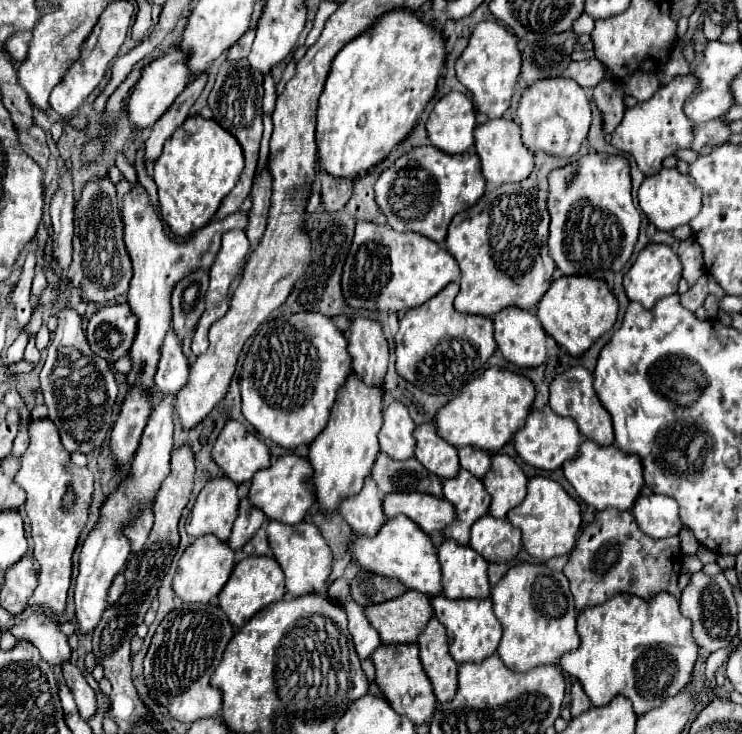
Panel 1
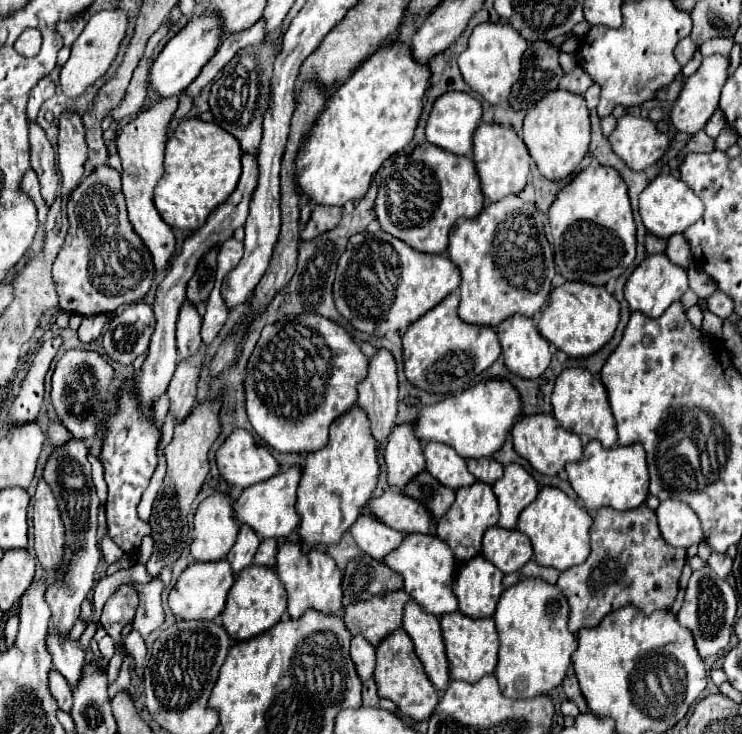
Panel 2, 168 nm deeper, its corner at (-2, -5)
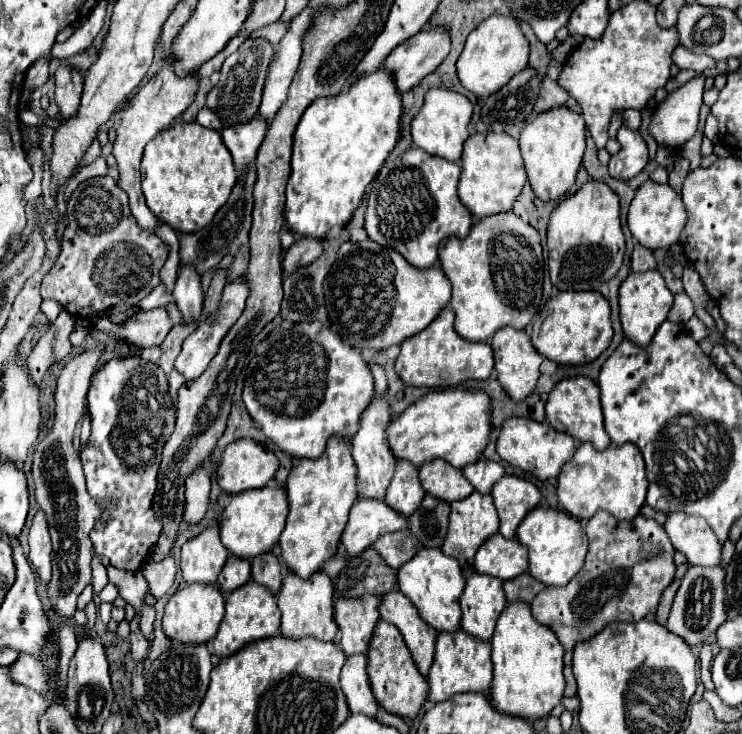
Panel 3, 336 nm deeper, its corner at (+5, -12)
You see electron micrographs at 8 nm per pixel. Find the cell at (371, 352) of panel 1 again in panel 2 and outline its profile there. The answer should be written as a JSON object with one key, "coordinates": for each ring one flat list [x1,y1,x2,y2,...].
{"coordinates":[[379,349,377,355,369,361,369,373,359,383,359,401,357,405,367,413,371,421,371,435,375,437,377,449,387,445,387,437,397,423,397,367,395,359,387,349]]}

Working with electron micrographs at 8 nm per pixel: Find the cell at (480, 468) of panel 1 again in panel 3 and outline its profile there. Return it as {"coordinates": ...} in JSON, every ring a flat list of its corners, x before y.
{"coordinates":[[486,458,466,466,462,472,470,480,470,484,482,494,490,494,492,486,504,476,504,468,500,464,496,464,496,462,486,460]]}

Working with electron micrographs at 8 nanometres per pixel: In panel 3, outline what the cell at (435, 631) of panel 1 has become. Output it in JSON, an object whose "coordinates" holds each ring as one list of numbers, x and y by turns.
{"coordinates":[[392,590,388,592,388,596,382,598,380,616,382,620,394,624,402,632,406,646,414,658,414,664,418,666,420,674,428,678,428,670,434,660,434,644,438,632,424,620,420,620,416,608,398,590]]}

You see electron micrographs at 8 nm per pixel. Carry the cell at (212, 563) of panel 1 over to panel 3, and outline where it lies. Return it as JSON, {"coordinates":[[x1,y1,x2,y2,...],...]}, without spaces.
{"coordinates":[[186,584,184,588,176,590,164,608,162,628,168,638,180,642,194,642,202,644,208,642,214,634,224,616,224,596,218,586,214,584]]}

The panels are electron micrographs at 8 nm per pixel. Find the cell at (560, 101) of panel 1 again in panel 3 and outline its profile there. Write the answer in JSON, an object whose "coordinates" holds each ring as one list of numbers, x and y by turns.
{"coordinates":[[552,108,548,112,536,114,520,134,520,150,524,158,524,166,528,172,528,180,532,184,534,194,540,200,562,198,576,180,576,172,582,164,582,154,586,148,586,124,580,112,570,108]]}

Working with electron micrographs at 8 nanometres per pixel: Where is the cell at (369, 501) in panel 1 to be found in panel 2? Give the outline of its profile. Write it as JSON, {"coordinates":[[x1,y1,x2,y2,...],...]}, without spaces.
{"coordinates":[[367,513,355,521,355,525,351,527,351,535,355,537,361,551,371,555,373,559,387,557,387,553,397,549,405,537,401,531,389,529,387,525]]}

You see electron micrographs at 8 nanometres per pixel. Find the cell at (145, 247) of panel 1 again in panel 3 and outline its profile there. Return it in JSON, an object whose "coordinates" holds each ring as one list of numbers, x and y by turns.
{"coordinates":[[164,66,148,84,144,84,140,88,140,92,122,110,118,110,112,116,114,128,116,128,116,140,112,146,112,154,114,154,114,158,118,162,118,170,120,170,120,188,130,198,130,210,132,210,132,216,136,218,138,226,152,234,156,234,156,230,158,230,158,220,148,210,146,200,140,190,140,160,142,160,146,144,154,136,158,136,158,132,168,128,172,124,172,120,178,118,192,104,196,88,198,88,198,80,194,80,192,76,188,76,188,80,176,80,176,76,172,76,172,66]]}

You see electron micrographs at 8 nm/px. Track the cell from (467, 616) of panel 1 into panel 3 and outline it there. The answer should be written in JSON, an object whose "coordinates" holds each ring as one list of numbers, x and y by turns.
{"coordinates":[[464,630,438,634,436,656,430,668,430,676,428,676,428,684,430,684,428,700,430,702,448,700,450,696,460,694,460,692,486,692,490,688,490,680,492,680,490,642,474,638,466,634]]}

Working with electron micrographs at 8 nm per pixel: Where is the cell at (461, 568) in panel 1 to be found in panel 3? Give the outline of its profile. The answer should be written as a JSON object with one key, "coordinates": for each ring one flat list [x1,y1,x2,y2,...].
{"coordinates":[[472,572,460,596,462,622,460,628,480,640,490,640,496,620,506,606,502,580]]}

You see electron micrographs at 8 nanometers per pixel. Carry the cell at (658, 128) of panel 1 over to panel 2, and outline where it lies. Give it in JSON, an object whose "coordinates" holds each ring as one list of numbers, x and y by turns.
{"coordinates":[[623,115,617,119,617,127,609,135,609,143,629,169,643,171,665,155,671,139,661,133,651,119,641,115]]}

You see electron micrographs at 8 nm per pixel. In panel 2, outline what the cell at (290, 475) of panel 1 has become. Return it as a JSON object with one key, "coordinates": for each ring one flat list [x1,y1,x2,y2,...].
{"coordinates":[[289,467,287,471,279,471,275,477,255,483,247,487,239,499,233,503,233,517,239,525,249,525,261,539,277,539,277,537,287,537,293,533,299,525,299,515,295,511,295,501,297,501,297,485,299,485,301,471,299,467]]}

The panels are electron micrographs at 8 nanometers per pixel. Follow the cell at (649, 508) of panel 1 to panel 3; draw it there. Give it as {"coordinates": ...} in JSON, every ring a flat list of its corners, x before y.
{"coordinates":[[684,512,668,514,664,530,674,546,682,552,690,564,716,566,720,562,720,542,712,528,700,516,688,516]]}

